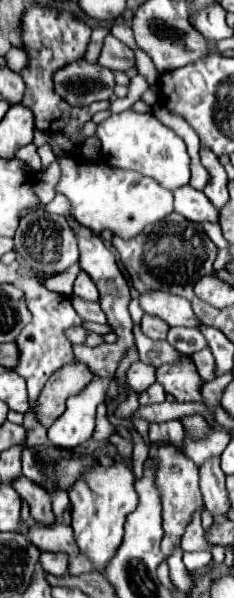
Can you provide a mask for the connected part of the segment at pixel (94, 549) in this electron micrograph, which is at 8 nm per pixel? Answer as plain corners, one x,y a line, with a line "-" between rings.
116,460
112,466
102,466
96,462
72,490
70,504
72,504
72,528
74,538
80,546
80,550
94,562
94,566
102,572
108,564
108,558
114,556
122,542
122,526
126,522
126,516
138,506
138,494
134,490
134,474
130,466

